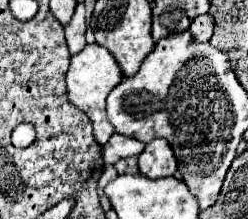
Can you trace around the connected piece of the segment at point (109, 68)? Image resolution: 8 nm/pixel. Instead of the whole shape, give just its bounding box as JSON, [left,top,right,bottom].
[67,45,123,145]

